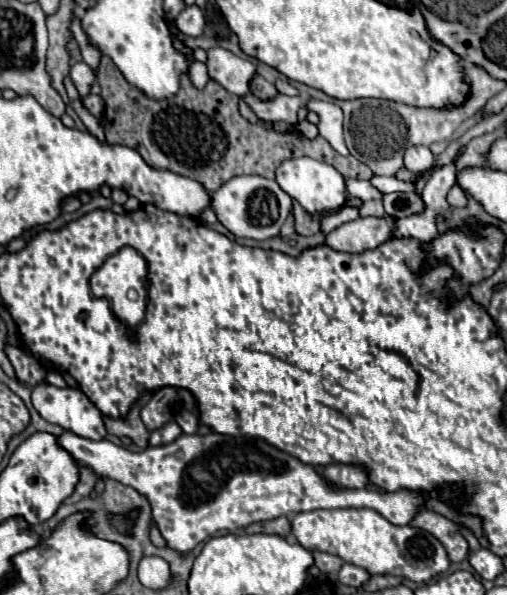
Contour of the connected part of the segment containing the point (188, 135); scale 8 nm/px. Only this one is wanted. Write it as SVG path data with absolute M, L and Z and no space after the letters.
M109 56L101 58L97 82L105 100L103 130L109 144L123 144L143 152L149 166L171 170L199 182L205 190L215 190L231 176L259 174L273 178L275 168L287 158L309 156L335 166L345 178L369 180L371 168L353 156L339 156L321 136L307 140L297 130L281 134L269 126L255 126L239 114L239 96L209 80L205 88L195 88L187 75L180 78L181 88L175 96L153 100L139 88L131 86Z

